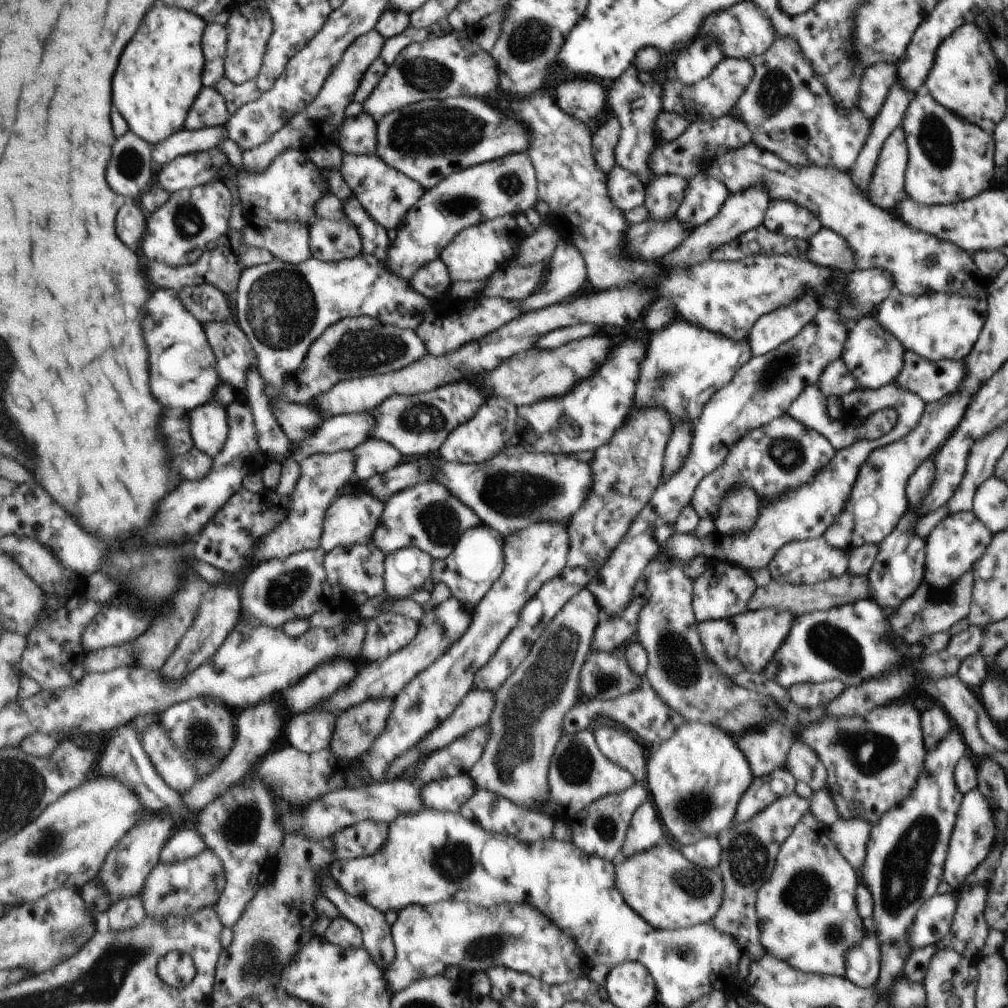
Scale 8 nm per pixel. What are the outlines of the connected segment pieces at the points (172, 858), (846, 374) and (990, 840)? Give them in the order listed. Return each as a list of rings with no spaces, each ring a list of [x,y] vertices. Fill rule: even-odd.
[[[184,828],[177,831],[163,847],[160,860],[167,864],[175,864],[192,859],[208,848],[204,837],[195,828]]]
[[[841,358],[833,363],[829,363],[816,383],[820,391],[826,397],[840,397],[841,395],[847,395],[848,392],[857,389],[853,372],[846,367],[846,364]]]
[[[976,788],[963,794],[960,810],[954,823],[944,864],[944,879],[955,890],[969,880],[977,866],[990,854],[995,840],[995,817],[991,804]]]

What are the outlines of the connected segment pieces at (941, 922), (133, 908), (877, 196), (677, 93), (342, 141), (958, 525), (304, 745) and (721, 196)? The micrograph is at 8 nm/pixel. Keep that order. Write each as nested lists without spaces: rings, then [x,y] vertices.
[[[953,890],[929,898],[909,928],[908,939],[912,950],[928,948],[947,935],[957,906],[958,896]]]
[[[139,897],[123,899],[119,903],[113,903],[107,911],[109,926],[116,931],[127,931],[144,922],[145,908]]]
[[[897,127],[883,141],[871,171],[866,195],[874,205],[891,211],[908,198],[904,188],[908,155],[903,129]]]
[[[724,58],[709,76],[697,83],[680,83],[674,76],[669,77],[663,84],[663,102],[661,106],[668,113],[682,114],[687,124],[719,119],[733,111],[736,100],[743,94],[751,80],[755,69],[744,58]]]
[[[365,110],[347,118],[340,128],[338,143],[349,155],[377,155],[378,122]]]
[[[971,511],[958,512],[943,517],[933,530],[929,533],[925,540],[925,558],[924,558],[924,583],[931,589],[939,589],[937,592],[945,592],[947,588],[951,587],[956,581],[959,581],[961,576],[965,576],[969,570],[975,567],[974,562],[978,561],[984,550],[989,544],[992,532],[979,522]]]
[[[331,711],[295,713],[285,726],[289,742],[306,753],[316,753],[330,748],[338,716]]]
[[[703,172],[687,181],[684,200],[676,211],[675,218],[685,229],[693,232],[693,229],[717,216],[731,193],[716,177],[710,177]]]

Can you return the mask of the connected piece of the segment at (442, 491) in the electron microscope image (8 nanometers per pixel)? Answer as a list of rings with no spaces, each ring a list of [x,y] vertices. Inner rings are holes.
[[[429,481],[406,488],[385,503],[382,524],[374,534],[374,542],[386,555],[415,545],[433,558],[446,559],[456,550],[465,532],[485,524],[484,520],[442,482]]]

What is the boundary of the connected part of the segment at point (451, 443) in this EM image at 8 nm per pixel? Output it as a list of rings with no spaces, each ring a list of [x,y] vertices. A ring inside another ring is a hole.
[[[491,396],[488,401],[479,409],[479,412],[465,424],[457,427],[444,446],[439,449],[438,457],[452,463],[482,463],[495,458],[504,450],[505,446],[515,440],[515,434],[509,434],[517,426],[518,406],[509,399]]]

